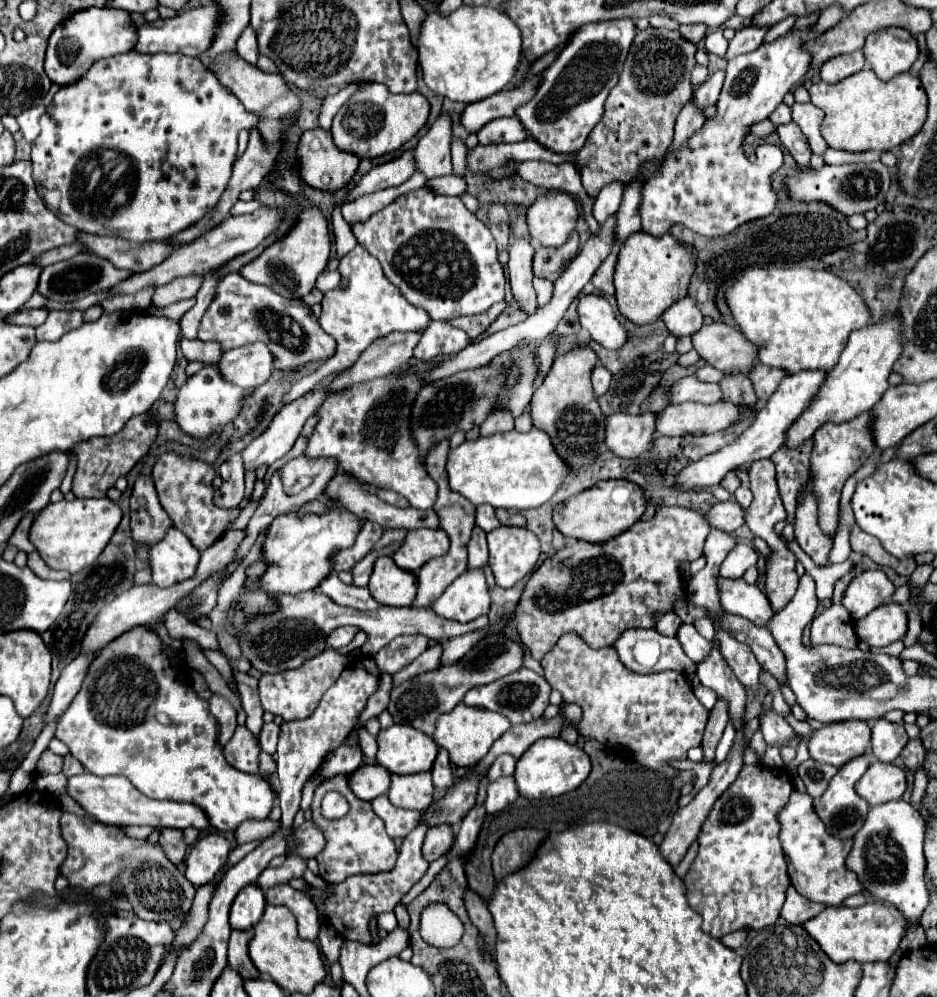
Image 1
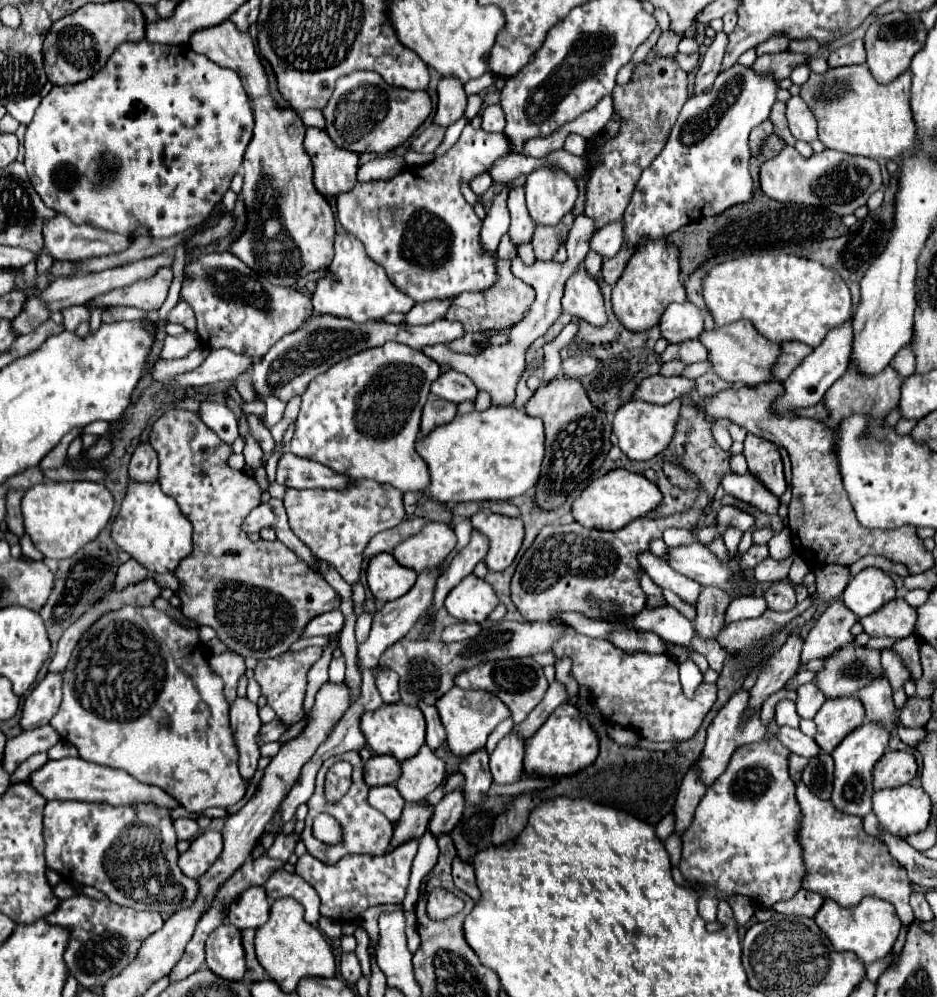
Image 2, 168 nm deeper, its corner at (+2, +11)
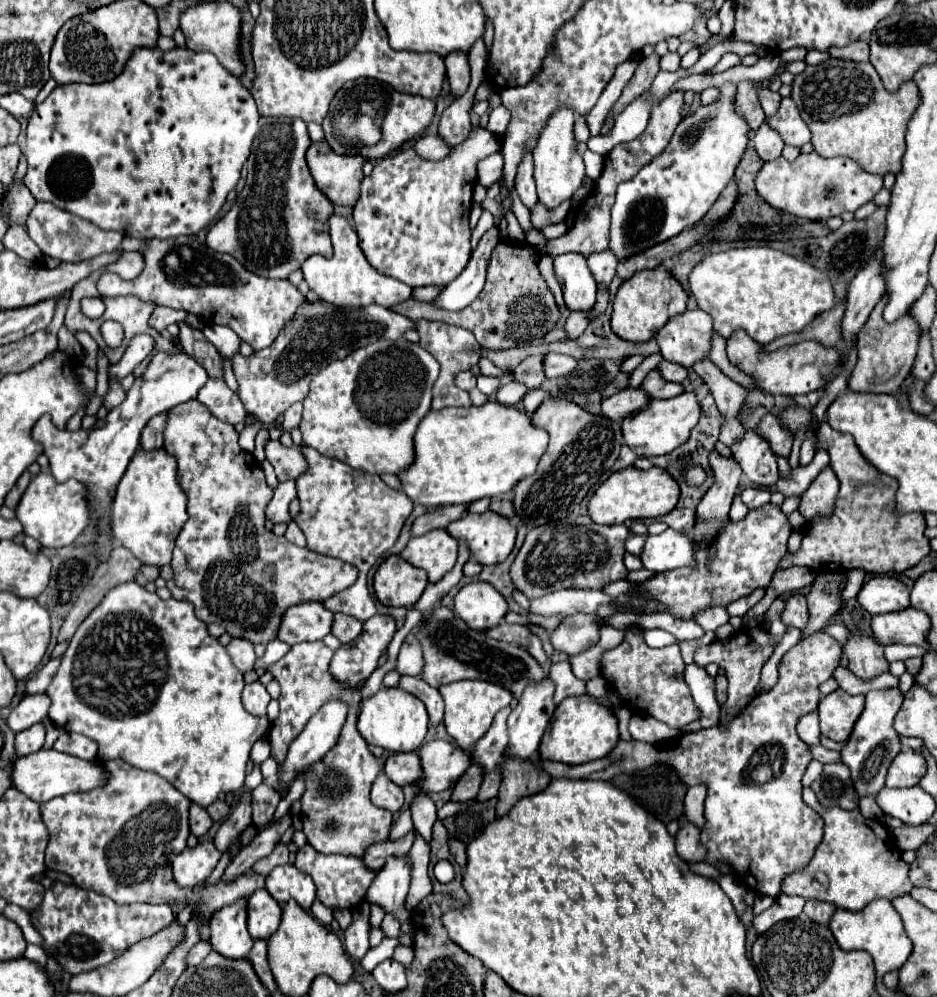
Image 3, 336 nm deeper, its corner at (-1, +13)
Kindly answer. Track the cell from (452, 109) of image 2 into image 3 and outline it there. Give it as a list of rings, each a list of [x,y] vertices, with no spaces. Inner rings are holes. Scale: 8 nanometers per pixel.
[[[456,50],[444,58],[446,62],[446,72],[448,72],[448,82],[452,88],[452,96],[458,98],[466,92],[470,84],[470,64],[468,64],[468,54],[462,50]]]

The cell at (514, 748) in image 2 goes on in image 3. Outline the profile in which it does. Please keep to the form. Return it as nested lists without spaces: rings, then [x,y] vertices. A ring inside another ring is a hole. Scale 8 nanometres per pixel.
[[[548,676],[530,682],[508,716],[510,752],[520,758],[532,758],[538,752],[542,734],[548,728],[554,710],[554,682]]]

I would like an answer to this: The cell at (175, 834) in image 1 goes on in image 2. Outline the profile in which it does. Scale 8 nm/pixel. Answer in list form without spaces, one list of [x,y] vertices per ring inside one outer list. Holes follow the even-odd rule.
[[[189,818],[175,820],[173,828],[175,828],[175,834],[177,834],[177,840],[193,840],[197,836],[197,832],[199,832],[197,822],[189,820]]]

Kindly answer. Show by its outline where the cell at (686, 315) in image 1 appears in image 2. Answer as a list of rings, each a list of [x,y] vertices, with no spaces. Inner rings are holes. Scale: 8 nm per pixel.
[[[691,302],[669,304],[659,322],[663,338],[669,342],[683,342],[689,338],[697,338],[703,330],[701,310]]]

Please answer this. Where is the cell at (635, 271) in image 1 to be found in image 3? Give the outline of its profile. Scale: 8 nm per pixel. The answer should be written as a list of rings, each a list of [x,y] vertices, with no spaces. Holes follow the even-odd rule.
[[[658,266],[656,270],[642,270],[640,274],[634,274],[630,280],[626,280],[616,292],[610,320],[612,332],[628,342],[648,342],[670,318],[684,314],[686,304],[688,294],[668,270],[664,270],[662,266]]]

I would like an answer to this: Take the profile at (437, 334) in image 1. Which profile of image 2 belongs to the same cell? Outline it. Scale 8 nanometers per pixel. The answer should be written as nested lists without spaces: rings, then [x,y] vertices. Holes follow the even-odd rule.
[[[313,314],[313,320],[307,322],[305,328],[283,336],[281,344],[273,346],[267,356],[257,360],[251,368],[253,388],[259,394],[259,398],[267,398],[269,394],[277,394],[281,400],[291,400],[297,394],[303,394],[307,384],[321,372],[329,370],[333,364],[361,352],[367,348],[381,346],[389,340],[407,344],[415,350],[423,350],[425,346],[433,344],[449,344],[457,338],[463,338],[465,330],[459,322],[451,322],[447,318],[435,320],[433,324],[425,324],[421,328],[405,328],[405,324],[385,324],[381,320],[375,320],[371,324],[353,324],[351,320],[341,320],[335,316],[319,316]]]

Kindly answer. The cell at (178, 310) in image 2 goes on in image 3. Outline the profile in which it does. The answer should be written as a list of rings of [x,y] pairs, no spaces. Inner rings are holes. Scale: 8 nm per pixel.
[[[154,308],[148,324],[152,328],[156,328],[158,332],[162,332],[168,324],[174,324],[174,322],[180,322],[186,318],[186,312],[180,312],[180,310],[168,310],[168,308]]]

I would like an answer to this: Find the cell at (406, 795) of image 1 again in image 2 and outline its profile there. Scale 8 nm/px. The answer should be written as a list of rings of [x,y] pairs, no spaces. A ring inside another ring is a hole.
[[[421,748],[413,760],[401,762],[401,776],[395,782],[395,788],[407,802],[423,800],[445,780],[445,762],[429,750]]]

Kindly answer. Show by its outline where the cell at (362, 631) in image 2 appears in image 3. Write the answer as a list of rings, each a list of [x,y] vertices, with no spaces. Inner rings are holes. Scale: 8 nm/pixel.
[[[304,444],[300,446],[300,452],[308,462],[308,470],[296,478],[300,500],[296,524],[304,532],[306,544],[312,552],[340,558],[358,568],[358,580],[340,594],[326,598],[324,606],[334,612],[356,616],[364,622],[376,614],[376,606],[366,584],[368,572],[396,544],[408,518],[408,510],[412,510],[412,502],[398,490],[386,486],[378,475],[360,472],[340,460],[326,458]]]

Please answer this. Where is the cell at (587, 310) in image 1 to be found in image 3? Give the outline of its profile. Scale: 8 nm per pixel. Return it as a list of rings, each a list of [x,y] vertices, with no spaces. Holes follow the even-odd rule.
[[[562,254],[554,258],[554,274],[560,278],[564,300],[570,310],[590,310],[596,302],[596,282],[592,282],[592,272],[588,270],[586,258],[580,254]]]

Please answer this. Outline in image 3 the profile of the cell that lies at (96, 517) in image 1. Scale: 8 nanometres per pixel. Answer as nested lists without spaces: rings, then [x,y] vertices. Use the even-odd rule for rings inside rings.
[[[40,472],[32,478],[30,486],[26,488],[22,500],[16,506],[16,518],[24,526],[24,534],[36,538],[42,546],[56,548],[56,546],[68,546],[76,536],[86,528],[90,514],[84,498],[86,490],[76,480],[68,480],[64,484],[54,482],[50,472]]]

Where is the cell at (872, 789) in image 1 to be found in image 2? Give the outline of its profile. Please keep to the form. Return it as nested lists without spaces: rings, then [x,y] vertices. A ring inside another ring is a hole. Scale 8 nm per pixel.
[[[885,752],[885,756],[873,766],[873,788],[897,788],[913,782],[917,776],[917,762],[909,752]]]

